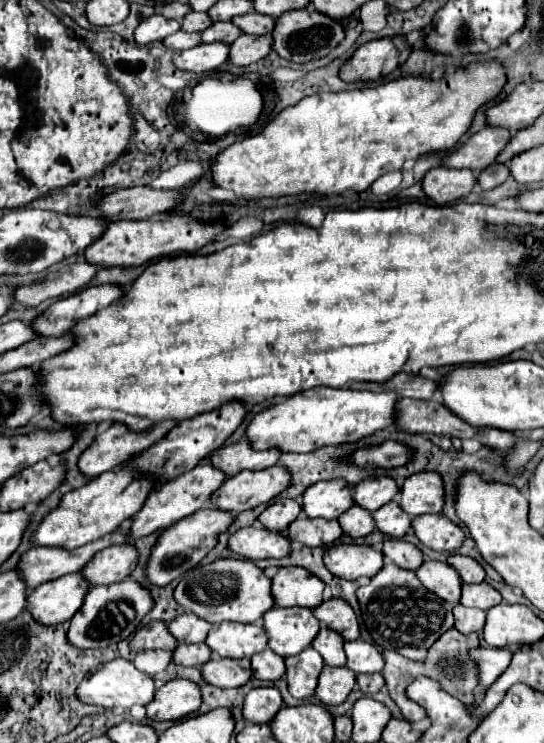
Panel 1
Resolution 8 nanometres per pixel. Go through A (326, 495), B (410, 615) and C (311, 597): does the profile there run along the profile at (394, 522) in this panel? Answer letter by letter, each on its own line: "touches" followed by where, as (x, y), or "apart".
A: apart
B: apart
C: apart

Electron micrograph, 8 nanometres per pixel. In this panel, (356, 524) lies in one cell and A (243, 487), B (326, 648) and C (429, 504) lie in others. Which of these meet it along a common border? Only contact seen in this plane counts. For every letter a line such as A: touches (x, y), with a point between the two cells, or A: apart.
A: apart
B: apart
C: apart

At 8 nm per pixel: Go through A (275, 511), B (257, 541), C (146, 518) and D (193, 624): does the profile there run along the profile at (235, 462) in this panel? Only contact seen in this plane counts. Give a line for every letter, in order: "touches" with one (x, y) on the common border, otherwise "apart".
A: apart
B: apart
C: touches (218, 468)
D: apart

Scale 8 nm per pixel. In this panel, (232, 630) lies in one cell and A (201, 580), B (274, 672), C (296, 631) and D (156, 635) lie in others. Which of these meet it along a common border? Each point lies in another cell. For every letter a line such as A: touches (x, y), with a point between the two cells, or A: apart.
A: touches (237, 622)
B: touches (259, 652)
C: touches (266, 633)
D: apart

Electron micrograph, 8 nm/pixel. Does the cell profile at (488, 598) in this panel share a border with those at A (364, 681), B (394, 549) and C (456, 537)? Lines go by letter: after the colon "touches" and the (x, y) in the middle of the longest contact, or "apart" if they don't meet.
A: apart
B: apart
C: apart

